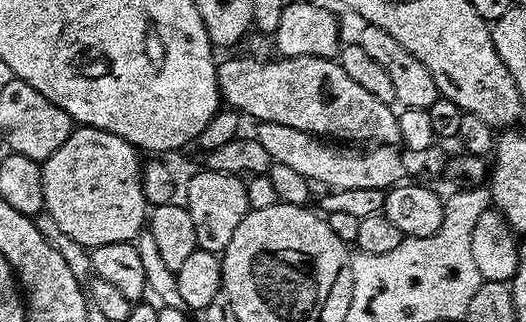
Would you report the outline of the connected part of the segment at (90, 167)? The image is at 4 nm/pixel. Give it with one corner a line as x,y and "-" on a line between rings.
92,126
72,129
65,144
42,163
46,213
57,220
61,232
88,248
135,242
149,217
139,157
136,147
113,132

